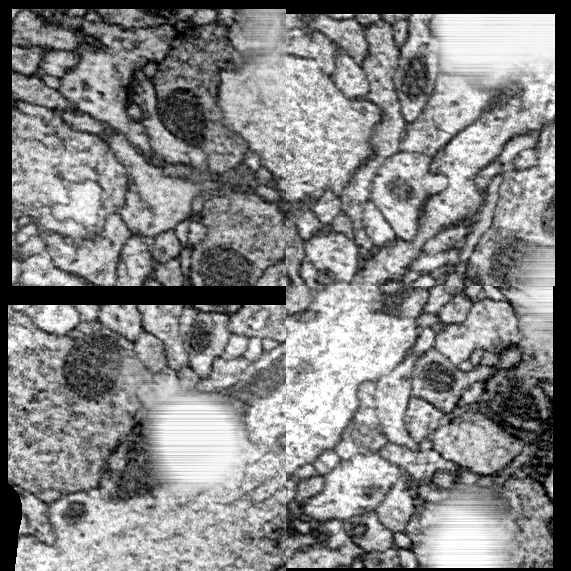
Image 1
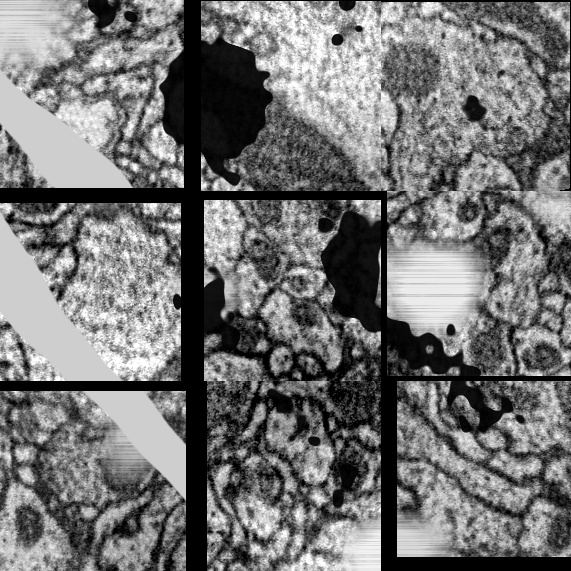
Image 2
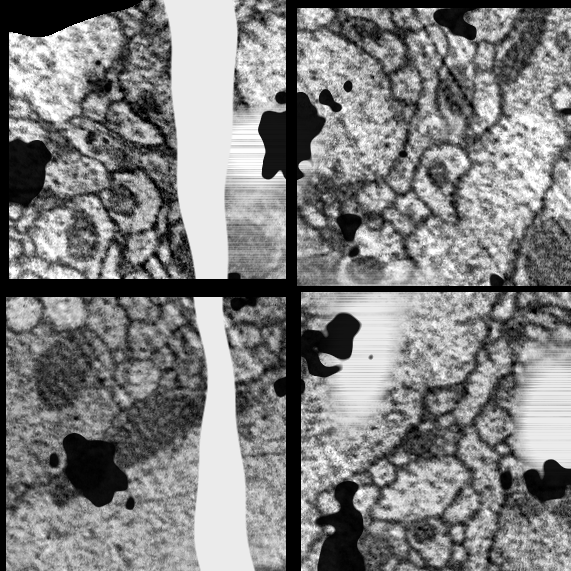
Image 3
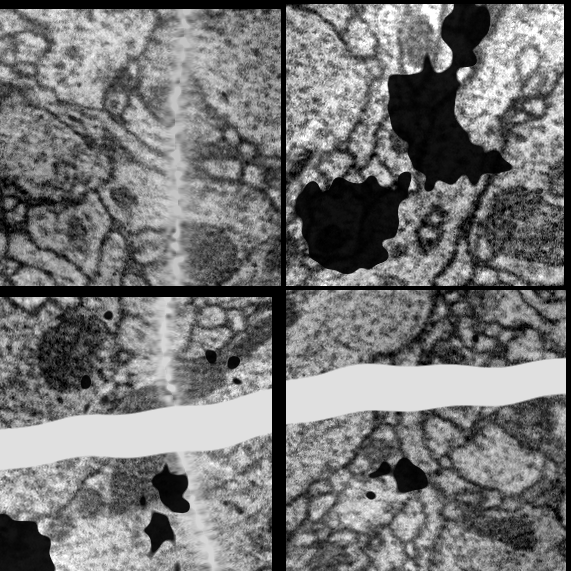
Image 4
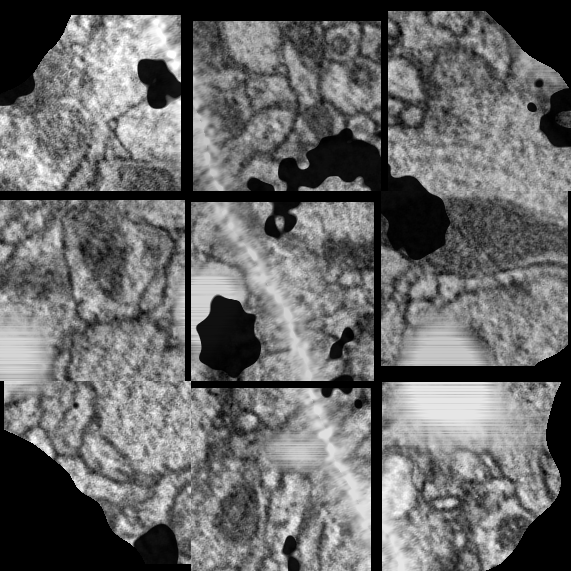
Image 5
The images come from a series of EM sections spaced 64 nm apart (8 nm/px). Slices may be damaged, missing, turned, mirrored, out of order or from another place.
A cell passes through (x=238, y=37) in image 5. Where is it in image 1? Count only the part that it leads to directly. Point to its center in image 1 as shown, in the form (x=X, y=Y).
(x=478, y=443)

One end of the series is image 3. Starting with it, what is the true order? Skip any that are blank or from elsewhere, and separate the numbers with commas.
3, 4, 1, 2, 5

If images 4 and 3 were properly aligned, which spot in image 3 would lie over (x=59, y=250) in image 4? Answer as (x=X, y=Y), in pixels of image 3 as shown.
(x=63, y=259)

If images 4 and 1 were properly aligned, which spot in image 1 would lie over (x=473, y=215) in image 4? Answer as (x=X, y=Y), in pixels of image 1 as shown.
(x=467, y=257)

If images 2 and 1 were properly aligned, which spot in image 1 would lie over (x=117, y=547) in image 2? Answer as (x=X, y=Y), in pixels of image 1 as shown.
(x=110, y=77)

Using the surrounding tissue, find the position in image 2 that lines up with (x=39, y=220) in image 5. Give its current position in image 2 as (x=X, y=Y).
(x=524, y=444)

